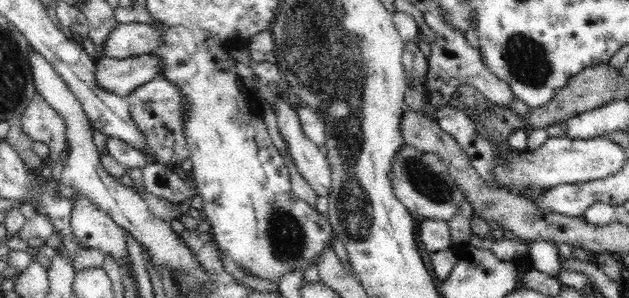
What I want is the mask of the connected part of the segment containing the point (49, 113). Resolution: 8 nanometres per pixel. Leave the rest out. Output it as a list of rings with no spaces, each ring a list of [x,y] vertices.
[[[38,92],[19,117],[25,134],[34,141],[48,144],[50,155],[47,162],[53,168],[66,146],[64,118]]]

